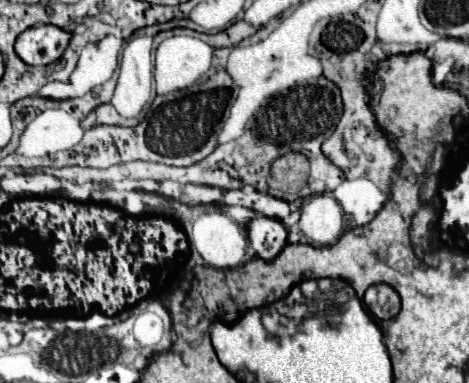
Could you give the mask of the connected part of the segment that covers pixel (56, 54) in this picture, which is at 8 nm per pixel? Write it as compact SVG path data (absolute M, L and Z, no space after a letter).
M40 24L26 28L16 38L16 54L30 66L56 62L70 42L70 32L54 24Z

